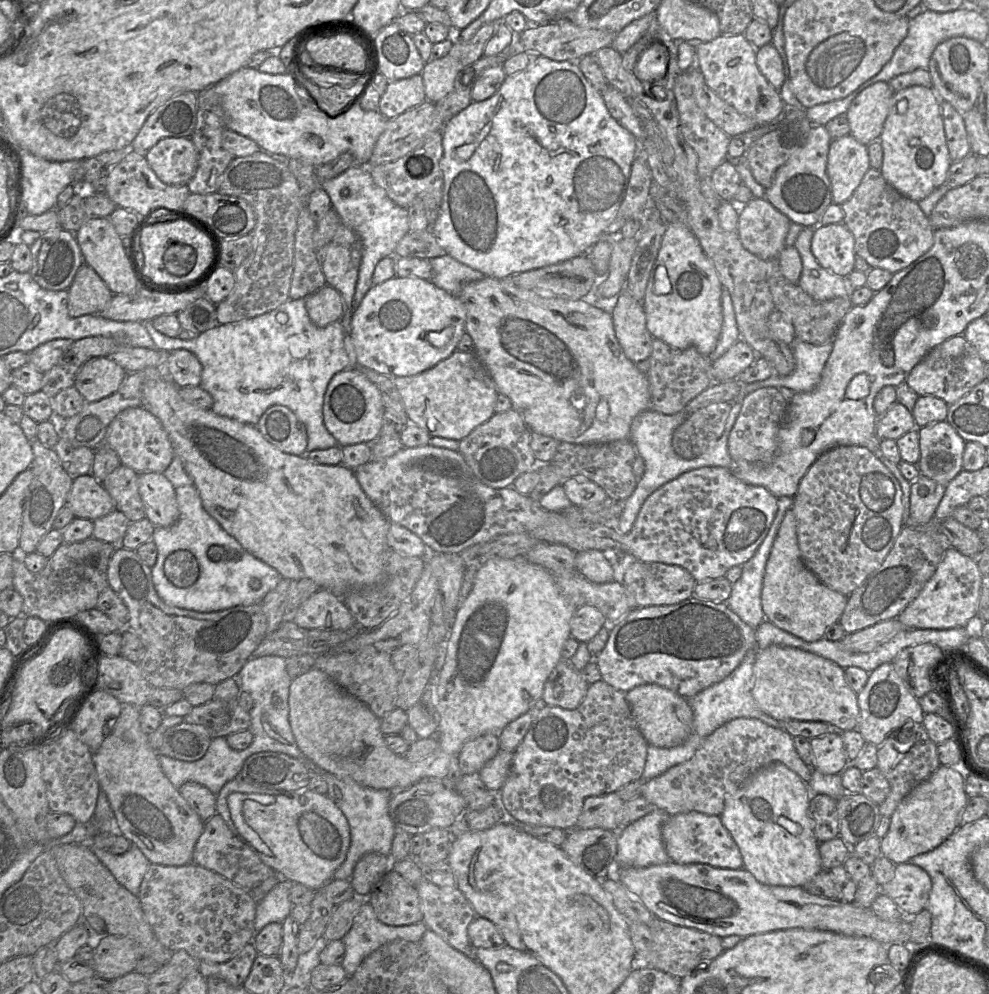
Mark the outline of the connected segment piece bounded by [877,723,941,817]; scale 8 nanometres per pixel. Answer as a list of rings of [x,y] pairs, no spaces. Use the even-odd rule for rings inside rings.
[[[922,723],[913,724],[917,728],[914,732],[895,737],[895,733],[897,732],[895,731],[878,746],[877,768],[890,784],[889,795],[879,805],[881,816],[891,817],[901,800],[908,795],[915,786],[930,777],[941,765],[937,754],[937,744],[930,739]]]

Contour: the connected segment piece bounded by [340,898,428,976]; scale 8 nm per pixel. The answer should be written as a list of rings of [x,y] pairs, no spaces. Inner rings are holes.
[[[366,898],[351,928],[341,939],[345,946],[345,953],[340,965],[347,976],[351,976],[362,961],[382,945],[396,939],[419,943],[427,929],[423,921],[403,926],[390,926],[382,923]]]

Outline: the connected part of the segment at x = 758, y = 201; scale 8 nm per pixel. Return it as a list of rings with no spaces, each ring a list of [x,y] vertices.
[[[753,197],[743,209],[740,209],[737,234],[751,254],[761,258],[778,259],[781,251],[787,247],[785,240],[791,225],[789,218],[777,210],[767,199]]]

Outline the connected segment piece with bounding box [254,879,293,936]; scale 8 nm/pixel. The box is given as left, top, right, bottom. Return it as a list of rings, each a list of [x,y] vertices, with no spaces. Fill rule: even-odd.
[[[280,879],[257,903],[254,919],[254,936],[269,923],[282,923],[290,915],[292,903],[289,900],[289,890],[293,882]]]

